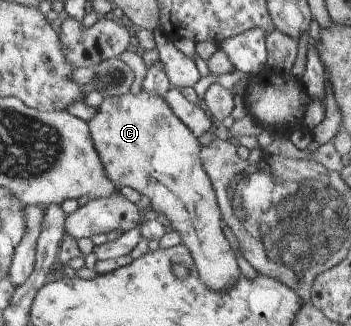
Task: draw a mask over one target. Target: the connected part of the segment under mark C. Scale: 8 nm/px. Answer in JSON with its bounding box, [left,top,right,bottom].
[86,90,240,292]

